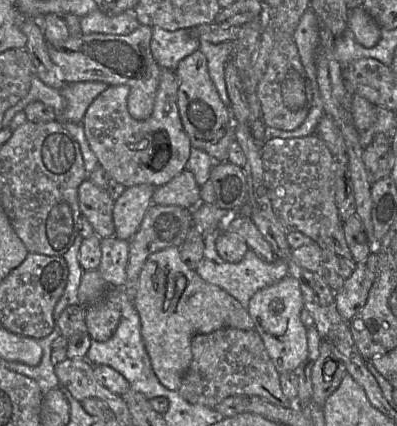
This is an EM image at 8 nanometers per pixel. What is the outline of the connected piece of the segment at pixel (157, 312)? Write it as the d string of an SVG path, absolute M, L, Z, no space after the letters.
M170 247L151 254L140 273L139 287L134 300L141 324L141 336L152 368L160 383L171 391L177 391L192 361L191 340L197 333L208 334L222 328L254 330L254 322L248 311L222 288L206 282L181 258L178 247Z

